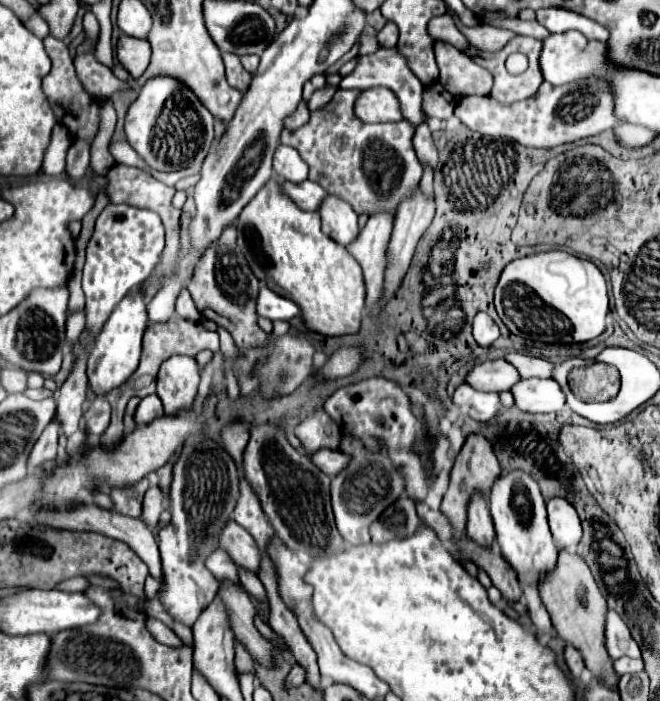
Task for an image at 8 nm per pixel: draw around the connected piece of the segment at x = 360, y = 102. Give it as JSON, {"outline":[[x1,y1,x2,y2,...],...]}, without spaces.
{"outline":[[374,87,360,93,356,99,354,111,364,123,386,123,386,121,400,121,402,111,398,105,398,97,390,93,390,89]]}

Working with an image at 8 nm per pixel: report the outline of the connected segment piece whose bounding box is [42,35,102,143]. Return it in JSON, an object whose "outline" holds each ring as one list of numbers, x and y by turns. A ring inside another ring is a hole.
{"outline":[[48,35,44,39,44,47,46,47,46,53,52,59,52,69,42,81,42,91,44,91,52,111,56,115,58,123,62,123,70,131,70,135,74,139,86,139,86,143,92,143,96,133,98,133,98,129,100,129,102,103,100,103,100,99,94,99,94,95,90,95,82,87,82,83,80,83,80,79,78,79,78,75,74,71,74,61,72,61,70,51,68,51,64,41,56,39,54,35]]}

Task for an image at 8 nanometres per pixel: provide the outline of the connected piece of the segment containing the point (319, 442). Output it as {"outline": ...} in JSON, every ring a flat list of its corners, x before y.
{"outline":[[316,409,314,415,306,417,294,429,294,433,304,445,308,455,316,453,318,449,340,449,340,441,342,441,340,427,334,421,330,421,324,409]]}

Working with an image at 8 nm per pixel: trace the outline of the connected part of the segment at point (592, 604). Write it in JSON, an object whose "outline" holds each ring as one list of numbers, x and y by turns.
{"outline":[[566,551,560,553,556,569,540,583,540,597,552,617,552,625,558,631,558,637,572,643,584,657,586,667,594,677,606,681,608,685,618,683,618,675,610,665,610,657,604,647,604,615,606,615,606,599,602,597,588,565]]}

